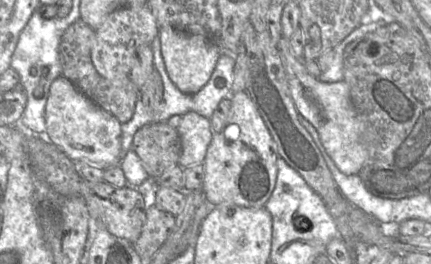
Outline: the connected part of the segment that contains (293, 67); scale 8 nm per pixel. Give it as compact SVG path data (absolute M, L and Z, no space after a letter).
M281 37L277 46L288 62L284 69L291 98L299 114L318 131L326 152L338 169L345 175L358 174L366 159L366 147L363 141L363 122L352 104L348 84L344 80L324 83L310 75L302 59L294 56L290 39Z

